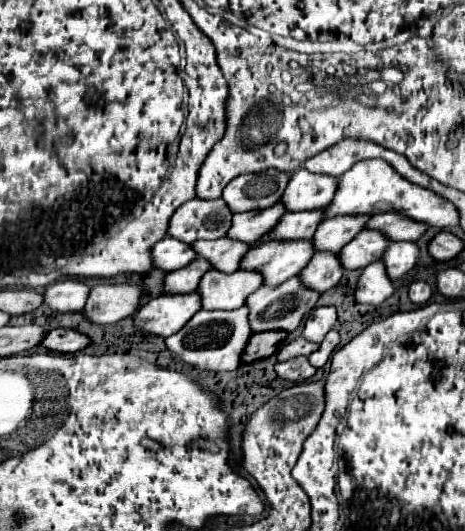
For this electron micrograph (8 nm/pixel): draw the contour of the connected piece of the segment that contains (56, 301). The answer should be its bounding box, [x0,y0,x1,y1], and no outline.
[45,278,91,312]

